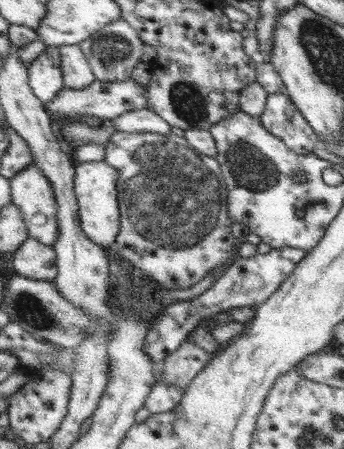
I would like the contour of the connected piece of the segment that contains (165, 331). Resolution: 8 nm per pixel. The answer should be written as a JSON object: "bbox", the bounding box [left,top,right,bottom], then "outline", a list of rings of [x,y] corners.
{"bbox":[145,247,308,365],"outline":[[[295,247],[271,248],[267,254],[254,254],[253,256],[236,259],[216,282],[204,293],[188,300],[174,301],[166,306],[160,320],[150,329],[145,341],[145,353],[151,356],[154,362],[161,365],[165,359],[172,355],[188,339],[200,320],[204,320],[229,311],[232,307],[250,307],[260,305],[270,299],[271,295],[281,289],[284,283],[297,269],[299,263],[305,259],[308,251]]]}

